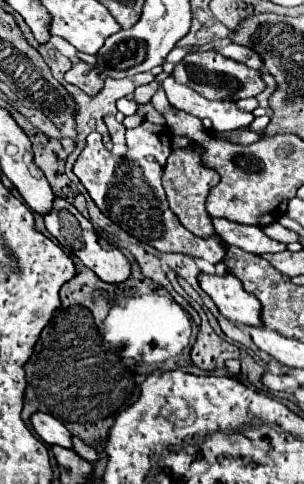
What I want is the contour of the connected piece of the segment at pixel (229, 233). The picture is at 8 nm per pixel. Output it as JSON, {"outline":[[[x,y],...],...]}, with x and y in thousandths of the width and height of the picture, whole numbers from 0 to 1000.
{"outline":[[[701,450],[701,471],[707,479],[760,508],[780,508],[806,521],[826,525],[878,525],[878,521],[931,521],[944,508],[931,500],[891,496],[859,479],[852,467],[813,467],[813,463],[780,463],[740,450]]]}

